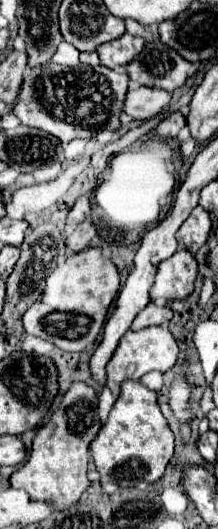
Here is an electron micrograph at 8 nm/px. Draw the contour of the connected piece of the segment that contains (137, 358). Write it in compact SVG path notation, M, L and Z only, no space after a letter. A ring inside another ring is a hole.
M161 326L143 328L139 332L129 330L121 338L121 342L119 342L113 358L109 360L109 366L107 366L107 386L113 392L113 396L119 396L121 382L125 378L139 380L143 374L147 374L151 370L167 372L167 370L171 370L177 364L177 356L179 356L179 346L177 346L177 340L173 338L173 334L169 330L163 330Z

